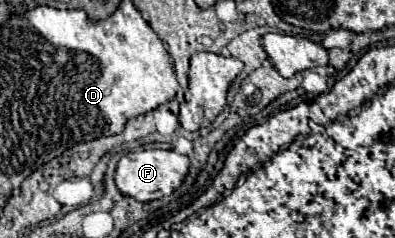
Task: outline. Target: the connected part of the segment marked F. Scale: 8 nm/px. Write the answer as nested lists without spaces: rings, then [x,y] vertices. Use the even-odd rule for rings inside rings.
[[[152,149],[152,151],[138,151],[124,155],[118,161],[114,179],[124,195],[134,197],[136,201],[154,201],[176,191],[182,185],[184,177],[188,175],[188,169],[190,169],[190,159],[186,155],[180,155],[176,151]]]

